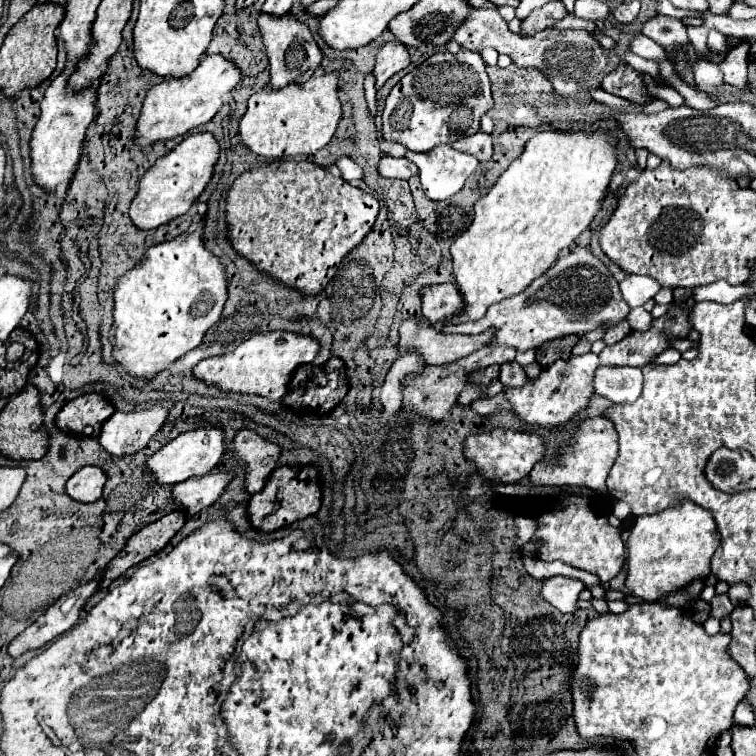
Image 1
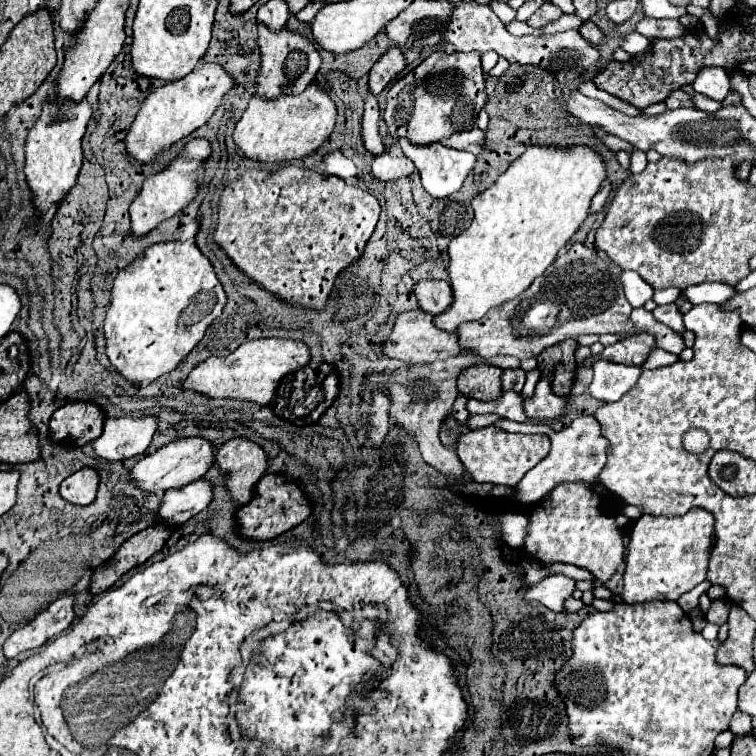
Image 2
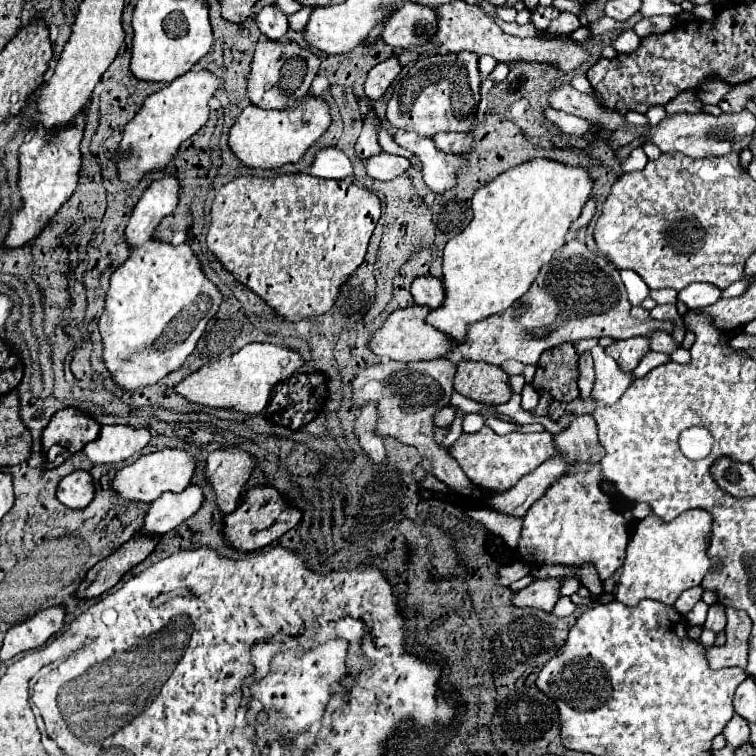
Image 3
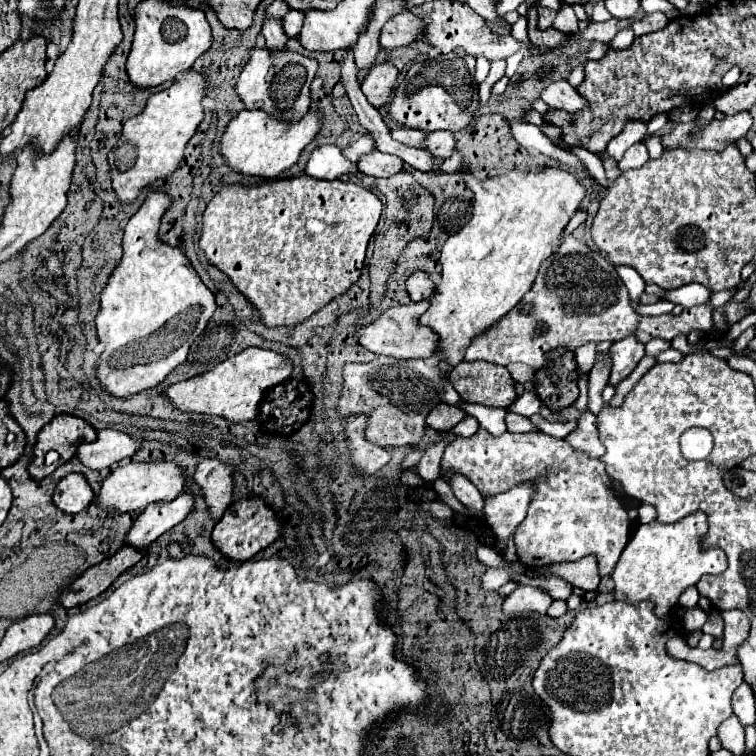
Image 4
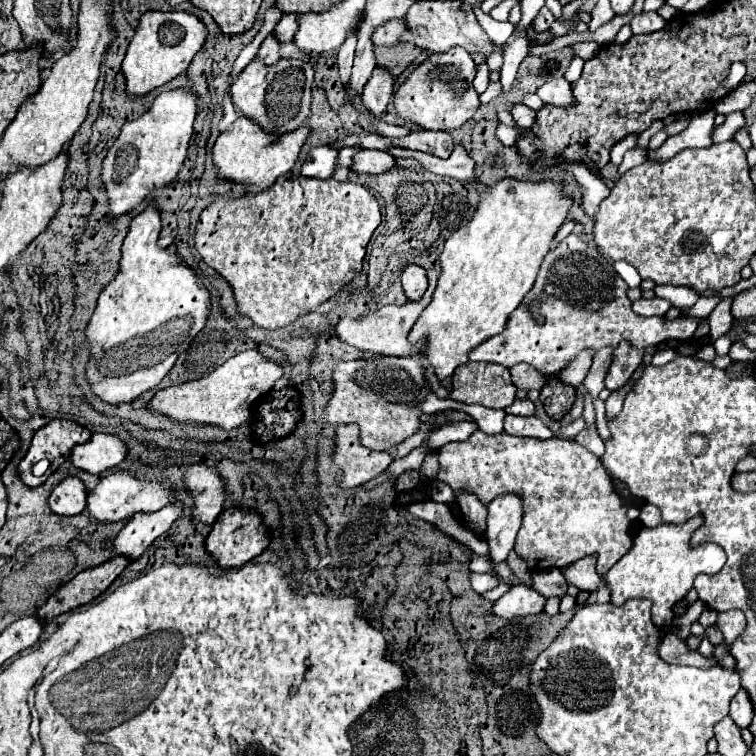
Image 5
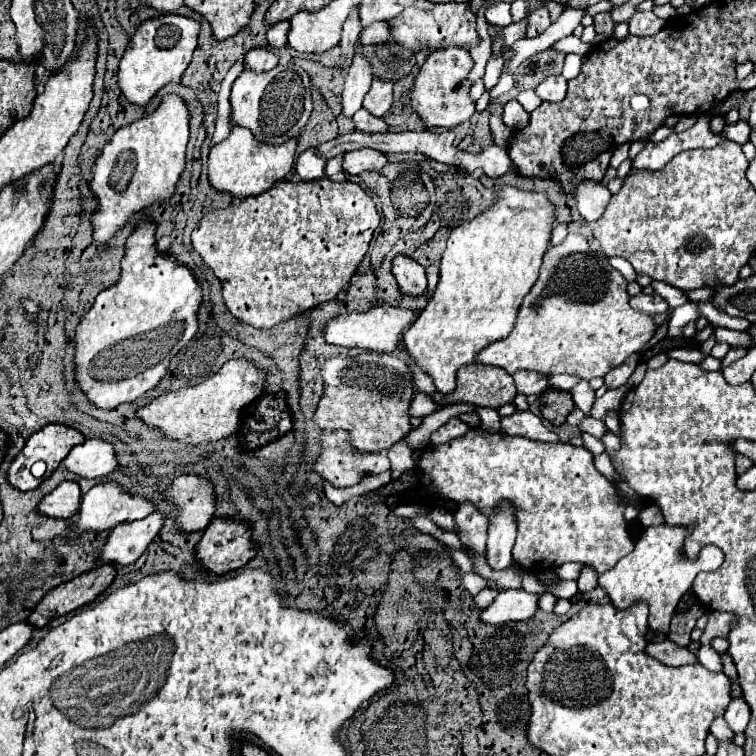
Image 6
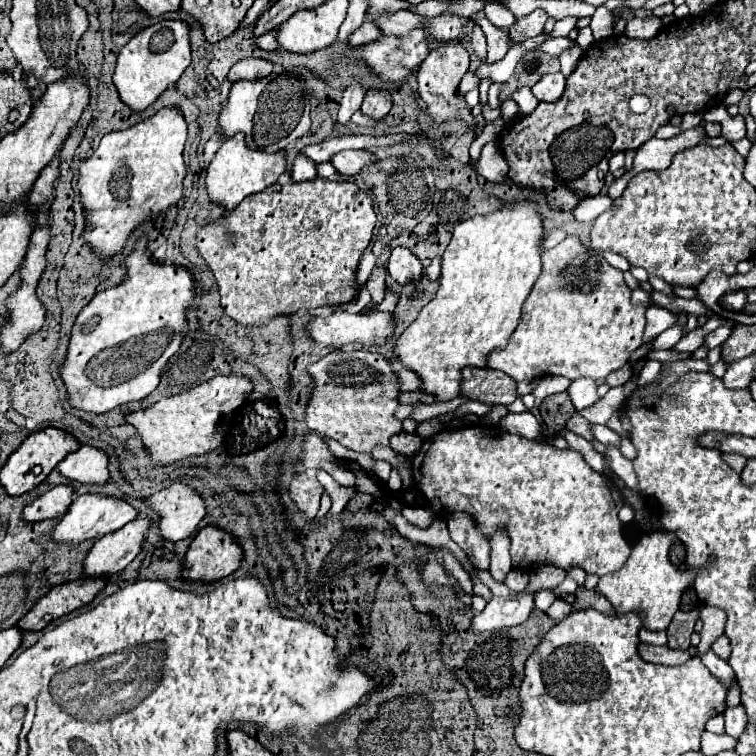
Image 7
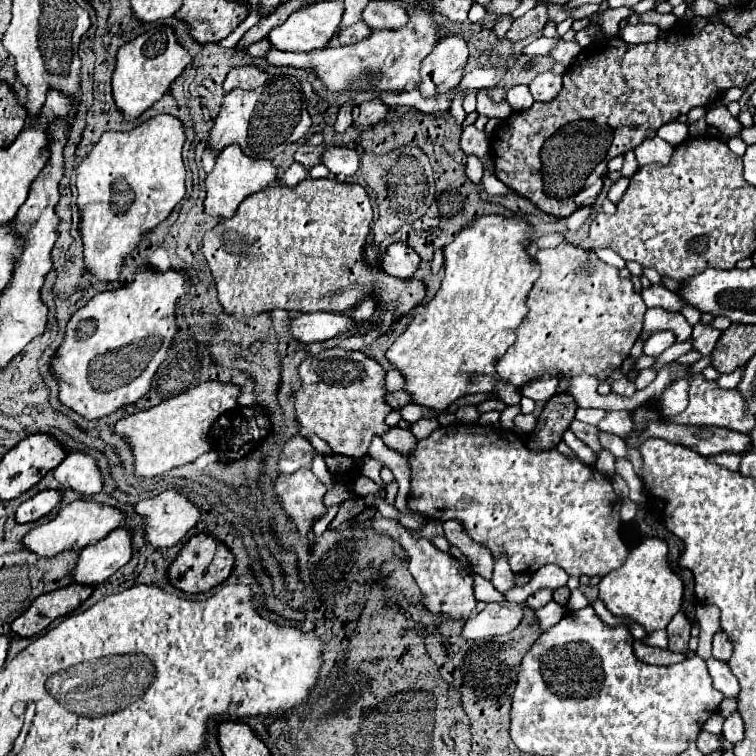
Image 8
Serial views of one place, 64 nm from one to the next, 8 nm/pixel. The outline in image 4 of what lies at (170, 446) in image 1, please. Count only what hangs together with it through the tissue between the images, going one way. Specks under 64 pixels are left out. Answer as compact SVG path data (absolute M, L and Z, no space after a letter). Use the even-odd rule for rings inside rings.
M172 460L130 462L110 472L110 476L102 482L98 504L104 508L116 508L120 512L140 510L140 508L146 508L150 502L174 500L184 490L184 482L186 482L184 468Z

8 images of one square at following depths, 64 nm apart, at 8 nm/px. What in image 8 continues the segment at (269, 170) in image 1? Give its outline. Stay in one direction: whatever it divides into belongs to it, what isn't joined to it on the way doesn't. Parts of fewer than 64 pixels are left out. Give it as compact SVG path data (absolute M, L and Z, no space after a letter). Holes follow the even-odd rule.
M306 178L294 188L282 184L270 186L242 200L238 212L232 218L222 220L216 228L208 230L202 240L202 254L210 266L218 288L218 300L226 314L246 320L260 314L272 314L274 310L298 310L298 312L348 312L362 296L378 296L382 314L378 324L382 326L384 314L392 310L392 318L410 314L412 308L424 298L424 284L416 278L398 280L384 272L374 272L364 266L364 246L372 226L372 206L366 190L360 184L346 184L334 178Z

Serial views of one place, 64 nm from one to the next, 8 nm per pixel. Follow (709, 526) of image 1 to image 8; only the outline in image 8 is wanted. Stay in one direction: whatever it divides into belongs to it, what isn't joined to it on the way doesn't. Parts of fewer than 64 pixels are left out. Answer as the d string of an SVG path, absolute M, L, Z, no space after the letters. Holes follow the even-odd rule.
M646 538L636 548L630 550L622 568L606 574L598 584L600 598L604 600L606 608L616 616L632 618L634 622L642 624L646 632L666 628L682 604L684 584L682 578L674 574L674 570L668 566L666 552L668 546L664 540Z

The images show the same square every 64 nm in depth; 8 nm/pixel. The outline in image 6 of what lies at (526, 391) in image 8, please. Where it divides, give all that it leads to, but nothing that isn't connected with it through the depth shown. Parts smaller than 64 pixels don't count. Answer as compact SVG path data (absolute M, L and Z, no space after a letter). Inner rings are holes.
M562 374L562 376L550 376L548 386L558 388L558 390L572 390L574 384L578 384L578 382L580 382L580 376L574 376L574 374Z

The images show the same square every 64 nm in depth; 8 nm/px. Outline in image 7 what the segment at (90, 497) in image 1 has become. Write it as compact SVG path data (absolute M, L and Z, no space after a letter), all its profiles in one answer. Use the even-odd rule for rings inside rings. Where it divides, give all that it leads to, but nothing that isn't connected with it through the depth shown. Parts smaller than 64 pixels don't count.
M68 484L54 486L50 492L42 494L38 500L28 504L22 512L22 518L28 522L58 518L58 516L62 516L62 512L66 512L66 508L70 508L72 494L74 494L74 488Z

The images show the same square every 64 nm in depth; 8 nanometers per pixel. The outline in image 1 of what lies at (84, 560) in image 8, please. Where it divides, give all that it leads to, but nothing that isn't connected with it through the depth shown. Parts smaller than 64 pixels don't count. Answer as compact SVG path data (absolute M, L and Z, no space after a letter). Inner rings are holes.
M218 470L218 474L208 472L206 476L196 476L182 484L176 484L172 488L172 494L180 508L188 516L194 516L200 510L212 506L220 498L224 488L232 482L232 478L234 474L228 470Z

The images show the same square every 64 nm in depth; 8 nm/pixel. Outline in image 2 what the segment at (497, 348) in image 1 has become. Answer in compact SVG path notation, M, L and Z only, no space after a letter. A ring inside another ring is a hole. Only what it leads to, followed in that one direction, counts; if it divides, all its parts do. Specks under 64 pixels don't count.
M464 352L456 358L450 360L442 360L442 362L432 362L432 364L410 364L410 366L400 366L396 370L392 370L390 374L372 374L370 376L370 388L378 390L378 388L388 388L388 394L392 396L394 404L390 410L390 418L394 420L394 424L400 424L408 430L408 434L414 434L418 440L418 446L422 450L424 460L438 468L444 474L450 474L454 478L458 478L464 468L462 462L458 460L456 452L446 450L440 444L438 432L440 432L440 424L444 422L444 418L450 414L452 404L458 396L458 388L456 388L456 380L460 376L460 372L464 368L470 368L474 364L494 364L498 368L518 368L520 360L516 356L494 356L494 360L482 360L482 356L474 356L472 352Z

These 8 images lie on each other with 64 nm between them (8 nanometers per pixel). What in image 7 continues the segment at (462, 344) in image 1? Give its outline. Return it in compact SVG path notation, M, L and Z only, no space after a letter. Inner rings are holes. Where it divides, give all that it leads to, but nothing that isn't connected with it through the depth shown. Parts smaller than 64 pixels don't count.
M338 310L328 318L316 318L310 322L308 332L316 342L334 348L342 348L352 342L362 346L384 346L394 336L396 324L398 320L394 312L368 310L350 314Z

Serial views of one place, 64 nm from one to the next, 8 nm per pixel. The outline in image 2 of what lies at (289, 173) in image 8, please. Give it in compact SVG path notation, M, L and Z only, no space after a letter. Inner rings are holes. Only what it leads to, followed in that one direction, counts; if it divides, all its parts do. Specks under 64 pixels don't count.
M332 152L324 158L324 172L332 176L340 176L342 180L354 178L356 176L356 166L352 160L348 160L342 152Z

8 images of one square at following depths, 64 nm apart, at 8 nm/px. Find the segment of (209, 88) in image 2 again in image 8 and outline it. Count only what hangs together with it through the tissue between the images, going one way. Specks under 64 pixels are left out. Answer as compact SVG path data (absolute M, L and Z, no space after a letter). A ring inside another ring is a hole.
M158 114L130 132L104 132L100 142L92 148L92 152L82 160L76 174L78 188L78 208L80 208L80 236L84 242L84 260L86 268L98 280L118 280L122 260L128 252L132 252L142 234L156 228L172 208L184 198L184 178L186 168L182 162L182 146L184 146L184 124L170 114Z

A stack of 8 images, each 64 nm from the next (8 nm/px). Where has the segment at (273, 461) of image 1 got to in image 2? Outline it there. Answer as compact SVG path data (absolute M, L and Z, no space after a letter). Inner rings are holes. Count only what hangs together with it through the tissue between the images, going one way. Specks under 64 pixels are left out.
M232 438L216 452L216 464L230 476L228 488L238 506L250 502L258 480L268 468L270 456L248 438Z

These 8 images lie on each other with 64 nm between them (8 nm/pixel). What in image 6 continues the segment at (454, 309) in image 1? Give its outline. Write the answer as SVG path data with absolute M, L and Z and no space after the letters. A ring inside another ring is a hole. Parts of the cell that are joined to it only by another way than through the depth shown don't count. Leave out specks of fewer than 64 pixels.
M396 256L392 262L392 272L398 280L402 294L418 296L426 290L426 272L424 268L406 256Z

